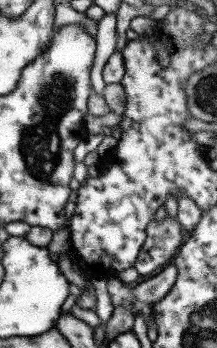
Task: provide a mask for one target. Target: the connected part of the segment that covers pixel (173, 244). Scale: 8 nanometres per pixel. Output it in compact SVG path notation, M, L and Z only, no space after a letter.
M169 214L163 220L151 220L146 233L147 238L134 265L140 275L155 274L161 266L165 268L186 239L178 216L171 218Z

